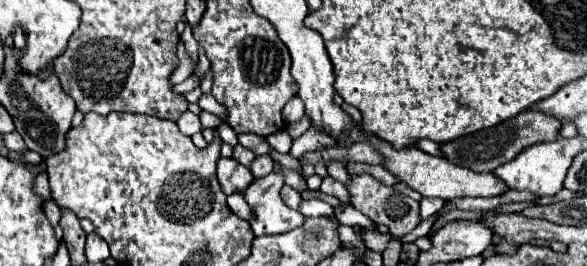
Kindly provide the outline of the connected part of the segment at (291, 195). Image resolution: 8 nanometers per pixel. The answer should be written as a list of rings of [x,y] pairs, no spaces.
[[[283,186],[283,190],[281,190],[281,198],[287,202],[287,206],[291,206],[293,210],[297,210],[299,208],[299,204],[301,204],[301,194],[295,190],[295,188],[291,188],[291,186]]]

